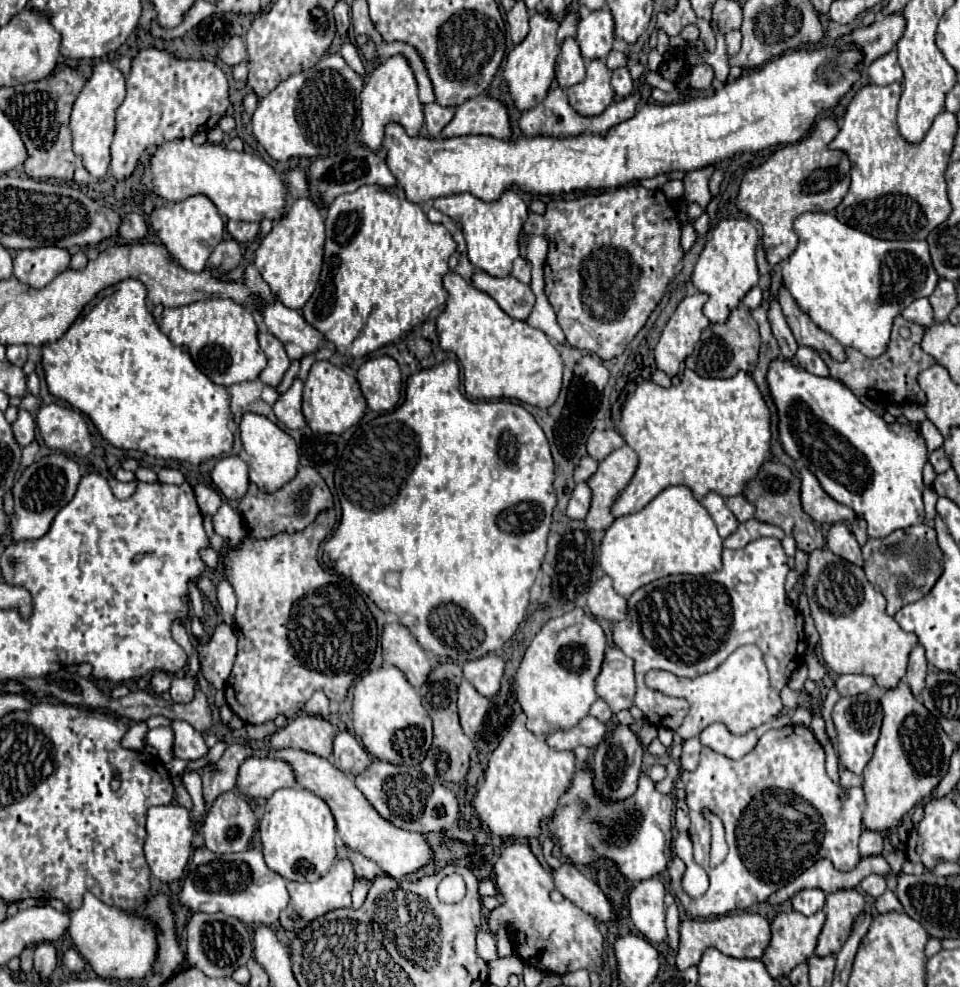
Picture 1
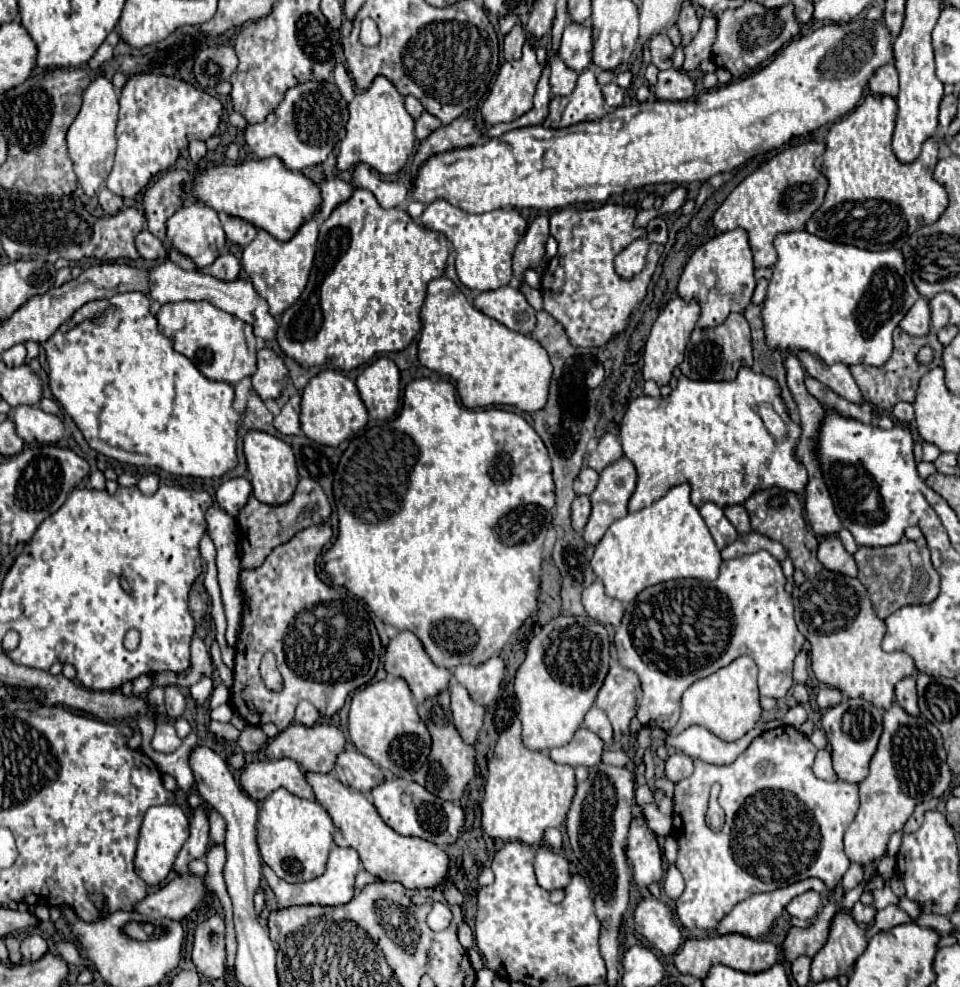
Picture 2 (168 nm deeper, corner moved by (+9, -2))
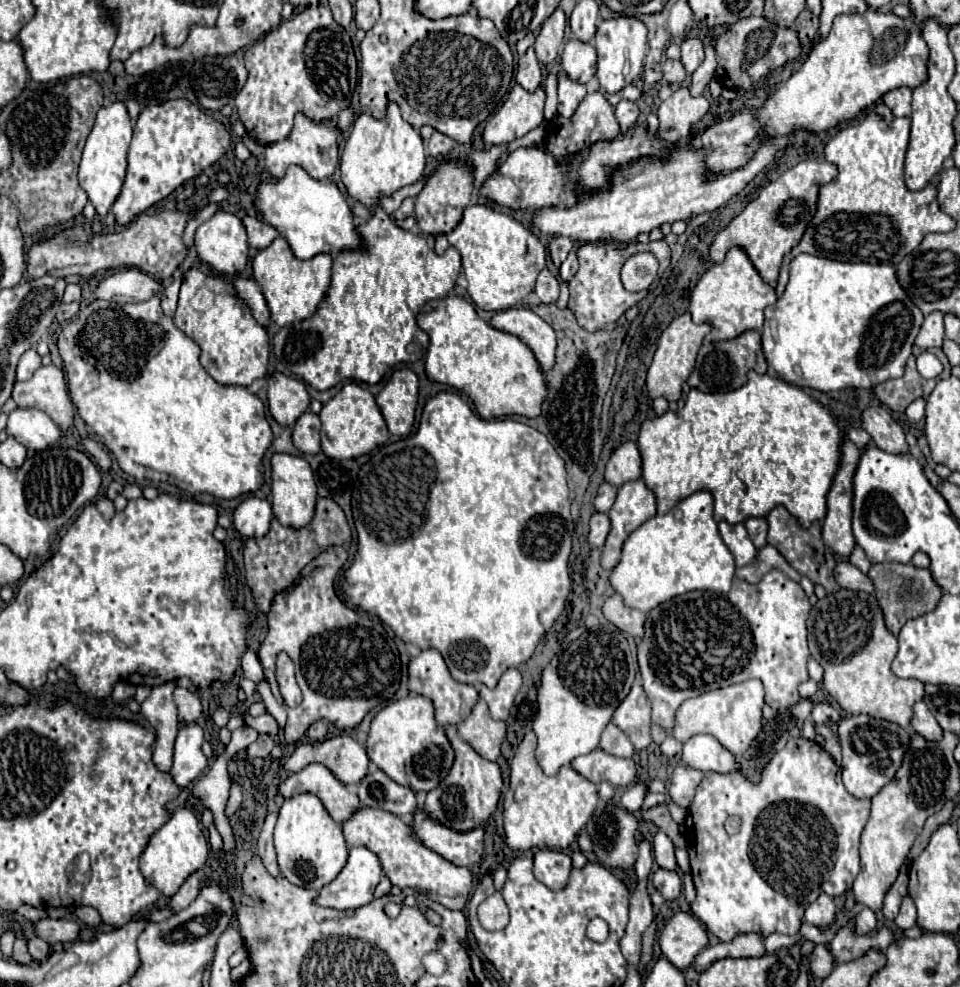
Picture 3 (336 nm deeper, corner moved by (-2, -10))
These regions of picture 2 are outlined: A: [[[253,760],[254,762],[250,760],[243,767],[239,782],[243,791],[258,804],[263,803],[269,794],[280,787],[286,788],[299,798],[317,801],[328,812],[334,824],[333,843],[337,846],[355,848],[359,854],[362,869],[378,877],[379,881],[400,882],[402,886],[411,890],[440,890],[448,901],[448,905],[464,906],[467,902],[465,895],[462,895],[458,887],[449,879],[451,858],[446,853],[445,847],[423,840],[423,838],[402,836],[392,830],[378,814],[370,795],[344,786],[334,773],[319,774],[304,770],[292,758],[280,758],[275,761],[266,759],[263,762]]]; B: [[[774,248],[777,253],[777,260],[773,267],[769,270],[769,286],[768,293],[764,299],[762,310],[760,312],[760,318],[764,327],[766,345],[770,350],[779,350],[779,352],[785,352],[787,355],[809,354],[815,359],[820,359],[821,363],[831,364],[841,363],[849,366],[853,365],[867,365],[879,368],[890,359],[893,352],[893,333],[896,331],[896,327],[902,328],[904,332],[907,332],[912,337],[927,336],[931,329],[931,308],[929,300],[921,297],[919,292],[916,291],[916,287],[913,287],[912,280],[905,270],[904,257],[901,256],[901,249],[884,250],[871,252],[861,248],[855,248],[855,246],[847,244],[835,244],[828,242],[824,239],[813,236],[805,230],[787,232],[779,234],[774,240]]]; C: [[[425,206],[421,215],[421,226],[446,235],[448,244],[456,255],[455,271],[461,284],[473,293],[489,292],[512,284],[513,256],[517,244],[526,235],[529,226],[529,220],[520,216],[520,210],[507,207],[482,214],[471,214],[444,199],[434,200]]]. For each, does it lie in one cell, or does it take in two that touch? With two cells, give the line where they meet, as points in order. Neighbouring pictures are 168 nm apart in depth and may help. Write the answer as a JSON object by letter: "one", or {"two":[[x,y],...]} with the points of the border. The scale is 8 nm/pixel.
{"A":{"two":[[307,771],[306,779],[313,790],[316,800]]},"B":{"two":[[921,297],[907,310],[899,321],[899,326]]},"C":"one"}

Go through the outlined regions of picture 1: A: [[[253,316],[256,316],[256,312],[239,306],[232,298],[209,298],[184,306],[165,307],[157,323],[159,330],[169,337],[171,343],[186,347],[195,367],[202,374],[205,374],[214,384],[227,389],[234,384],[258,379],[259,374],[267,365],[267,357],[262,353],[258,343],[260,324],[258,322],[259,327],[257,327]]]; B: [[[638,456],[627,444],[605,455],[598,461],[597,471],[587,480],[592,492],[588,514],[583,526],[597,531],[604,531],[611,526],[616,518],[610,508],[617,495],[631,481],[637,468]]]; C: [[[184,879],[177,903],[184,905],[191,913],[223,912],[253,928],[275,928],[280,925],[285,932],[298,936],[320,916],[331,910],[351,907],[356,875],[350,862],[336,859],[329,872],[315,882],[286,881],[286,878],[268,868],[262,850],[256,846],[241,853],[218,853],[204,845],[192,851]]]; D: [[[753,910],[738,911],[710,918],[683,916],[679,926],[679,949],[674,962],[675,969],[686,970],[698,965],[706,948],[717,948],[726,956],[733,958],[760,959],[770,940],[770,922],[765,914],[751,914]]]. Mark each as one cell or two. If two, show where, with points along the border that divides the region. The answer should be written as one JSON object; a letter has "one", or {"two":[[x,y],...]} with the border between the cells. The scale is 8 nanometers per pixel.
{"A":"one","B":"one","C":{"two":[[287,881],[286,889],[290,899],[279,913],[277,924]]},"D":"one"}

